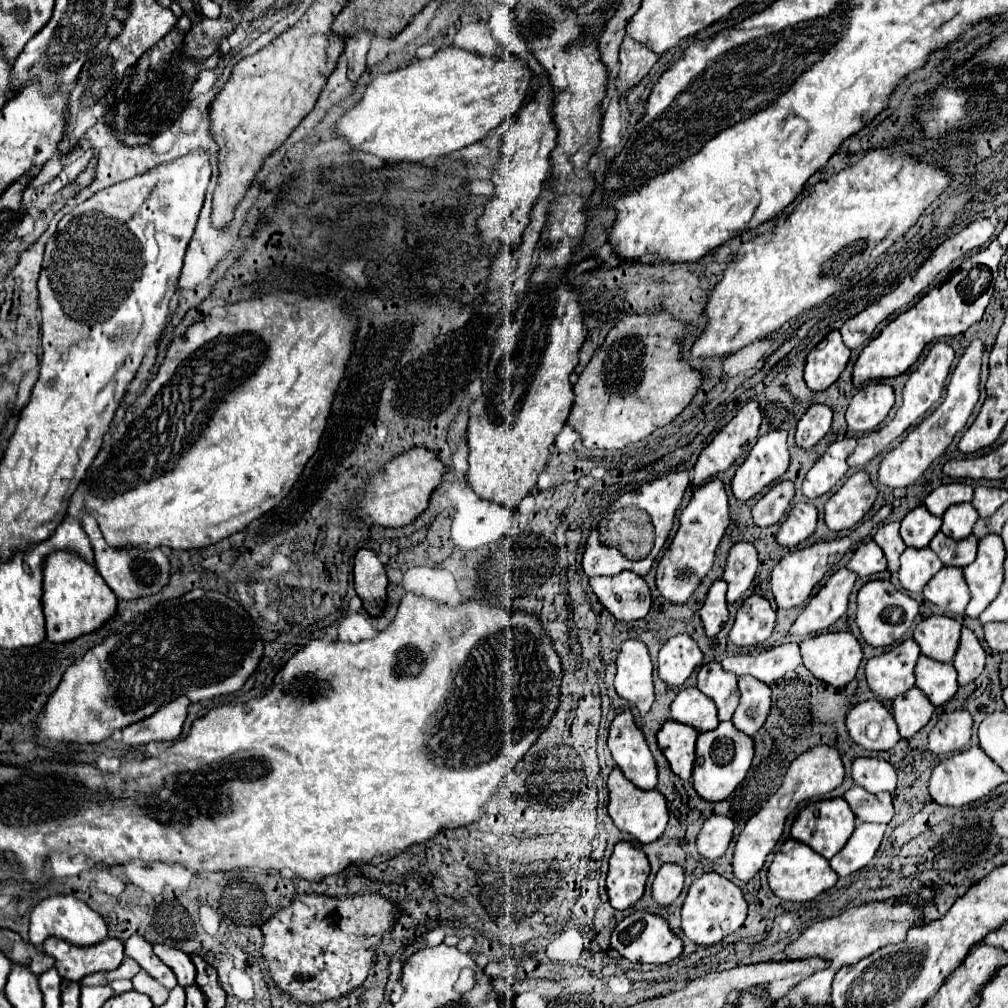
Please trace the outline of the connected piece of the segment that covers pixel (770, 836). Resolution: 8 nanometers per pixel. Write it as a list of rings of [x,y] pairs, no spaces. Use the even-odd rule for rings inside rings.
[[[815,746],[807,752],[803,752],[801,756],[797,756],[791,762],[781,788],[763,804],[763,808],[757,814],[753,814],[745,822],[745,828],[741,830],[737,844],[735,844],[735,852],[733,852],[733,876],[739,878],[741,882],[749,882],[763,868],[767,854],[779,842],[779,838],[783,834],[783,824],[785,824],[785,818],[789,816],[789,812],[793,812],[799,806],[799,802],[805,802],[811,796],[829,794],[843,782],[843,776],[845,776],[843,762],[839,758],[839,752],[831,746]]]

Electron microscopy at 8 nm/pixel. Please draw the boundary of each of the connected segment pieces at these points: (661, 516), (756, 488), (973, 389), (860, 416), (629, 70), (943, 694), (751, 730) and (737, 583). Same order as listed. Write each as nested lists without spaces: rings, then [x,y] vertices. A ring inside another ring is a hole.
[[[675,472],[675,474],[661,476],[649,484],[643,484],[639,490],[629,492],[629,496],[623,494],[617,498],[617,508],[637,506],[649,512],[655,532],[657,532],[653,552],[649,552],[649,556],[645,560],[639,560],[637,564],[653,564],[657,552],[663,548],[673,528],[673,516],[675,516],[677,506],[681,504],[681,498],[687,486],[689,486],[689,474]]]
[[[771,430],[763,434],[731,480],[731,490],[735,498],[737,500],[753,498],[767,484],[785,474],[787,466],[789,466],[787,432]]]
[[[973,340],[969,344],[969,348],[965,350],[965,354],[961,356],[959,364],[955,366],[953,374],[951,374],[951,380],[949,380],[949,386],[947,386],[947,396],[945,396],[943,404],[931,416],[927,416],[921,424],[917,424],[907,434],[907,438],[883,458],[881,466],[879,466],[879,482],[881,484],[891,486],[891,488],[913,484],[931,466],[931,462],[945,452],[945,448],[951,444],[955,434],[965,428],[967,418],[971,416],[971,412],[973,412],[973,408],[979,400],[981,354],[983,354],[981,340]]]
[[[871,382],[865,388],[861,388],[849,408],[847,408],[847,424],[849,430],[855,432],[867,432],[877,428],[889,414],[889,410],[893,408],[895,396],[893,396],[893,388],[889,384],[883,382]]]
[[[625,36],[621,42],[619,52],[619,74],[617,74],[617,90],[619,94],[625,94],[629,88],[633,88],[643,76],[649,74],[653,64],[657,62],[657,54],[647,48],[645,44],[637,44],[631,40],[631,36]]]
[[[919,656],[915,666],[915,686],[931,700],[931,704],[941,706],[957,692],[957,672],[951,664]]]
[[[741,676],[739,692],[741,700],[731,722],[737,730],[753,736],[761,728],[761,724],[765,724],[765,718],[769,714],[771,688],[753,676]]]
[[[737,542],[731,546],[723,570],[723,580],[727,582],[727,602],[737,602],[743,592],[751,586],[757,572],[757,550],[749,542]]]

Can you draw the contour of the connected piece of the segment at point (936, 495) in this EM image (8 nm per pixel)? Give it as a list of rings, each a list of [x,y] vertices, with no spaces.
[[[961,482],[955,484],[945,484],[935,488],[927,498],[925,498],[925,506],[931,514],[935,516],[943,516],[945,510],[953,504],[961,504],[961,502],[971,502],[973,498],[973,488]]]

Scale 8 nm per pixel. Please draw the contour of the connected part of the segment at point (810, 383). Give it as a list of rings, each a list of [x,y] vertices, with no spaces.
[[[833,330],[825,340],[807,354],[803,380],[809,390],[827,390],[845,370],[851,350],[843,344],[839,330]]]

